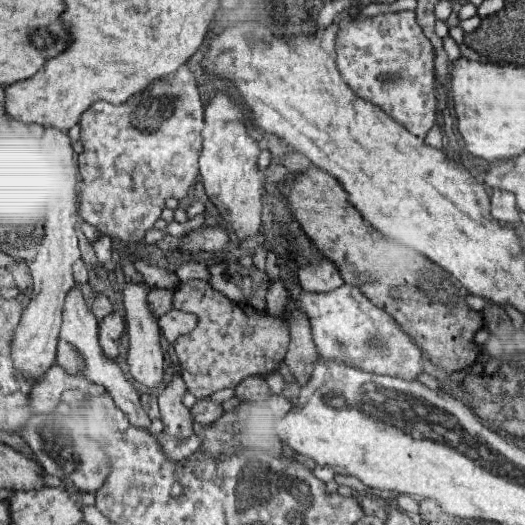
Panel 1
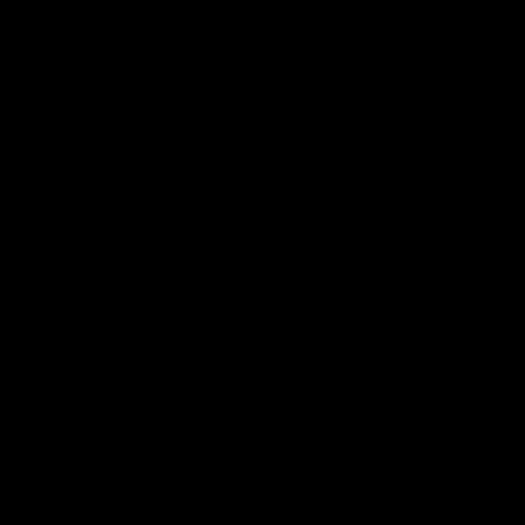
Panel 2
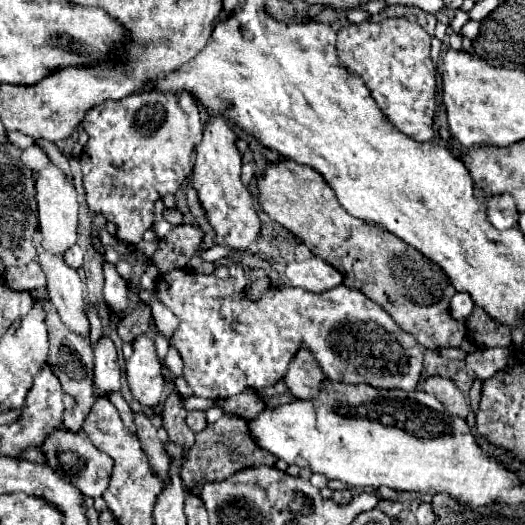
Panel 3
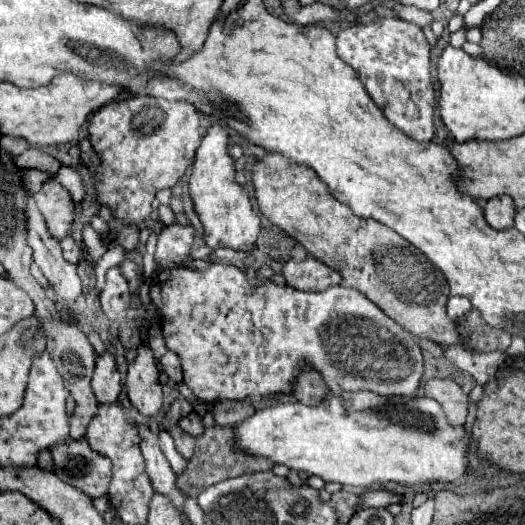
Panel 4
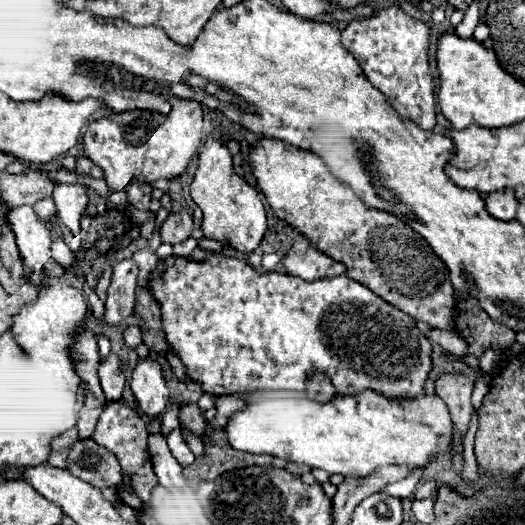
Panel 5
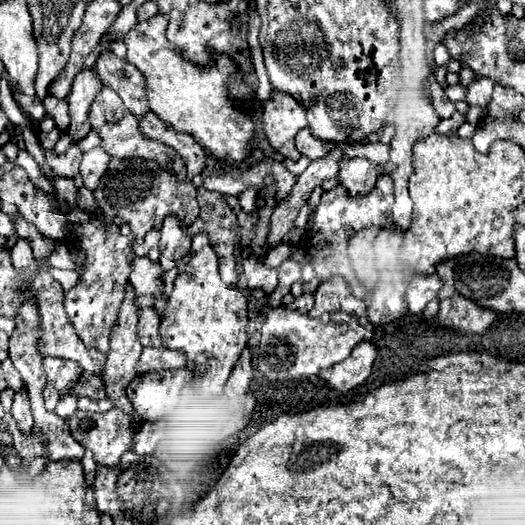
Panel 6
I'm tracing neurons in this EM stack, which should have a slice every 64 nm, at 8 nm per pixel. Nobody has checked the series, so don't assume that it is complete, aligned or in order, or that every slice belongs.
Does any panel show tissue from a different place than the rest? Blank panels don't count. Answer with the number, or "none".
6

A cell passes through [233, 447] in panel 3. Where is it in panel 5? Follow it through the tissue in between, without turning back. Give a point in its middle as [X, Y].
[219, 457]

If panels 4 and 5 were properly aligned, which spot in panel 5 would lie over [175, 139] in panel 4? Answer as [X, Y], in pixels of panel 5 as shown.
[181, 130]

